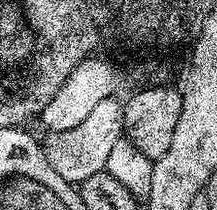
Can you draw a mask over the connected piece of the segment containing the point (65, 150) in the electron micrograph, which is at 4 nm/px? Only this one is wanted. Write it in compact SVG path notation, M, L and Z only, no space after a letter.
M117 96L104 99L96 111L90 112L76 127L68 131L47 132L44 137L44 148L48 163L52 163L52 171L60 175L60 179L71 183L80 183L88 179L88 175L103 172L108 163L108 154L116 143L116 139L124 136L122 131L122 106L123 102Z

